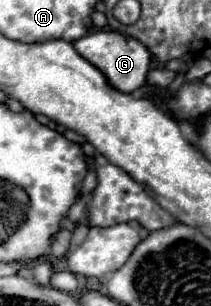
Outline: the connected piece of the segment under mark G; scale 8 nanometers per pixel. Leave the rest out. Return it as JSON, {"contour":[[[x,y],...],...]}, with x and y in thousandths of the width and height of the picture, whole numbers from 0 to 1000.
{"contour":[[[474,95],[474,101],[417,108],[379,127],[360,127],[351,154],[398,193],[417,193],[445,219],[464,219],[493,239],[493,252],[512,258],[512,271],[559,297],[626,304],[692,271],[692,239],[711,225],[711,173],[654,127],[597,121],[559,101],[483,101]]]}

